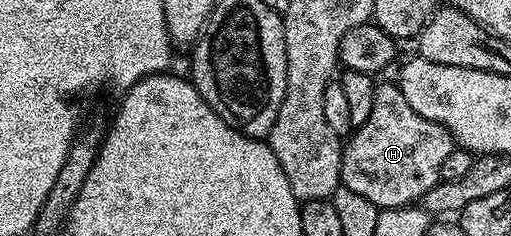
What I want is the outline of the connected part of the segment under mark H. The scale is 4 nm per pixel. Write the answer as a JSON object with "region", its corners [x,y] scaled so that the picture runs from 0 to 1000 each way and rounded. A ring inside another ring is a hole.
{"region":[[[769,347],[734,360],[728,475],[681,597],[669,627],[667,784],[728,847],[742,890],[824,860],[830,814],[865,767],[869,674],[892,631],[888,581],[861,525],[816,483]]]}

